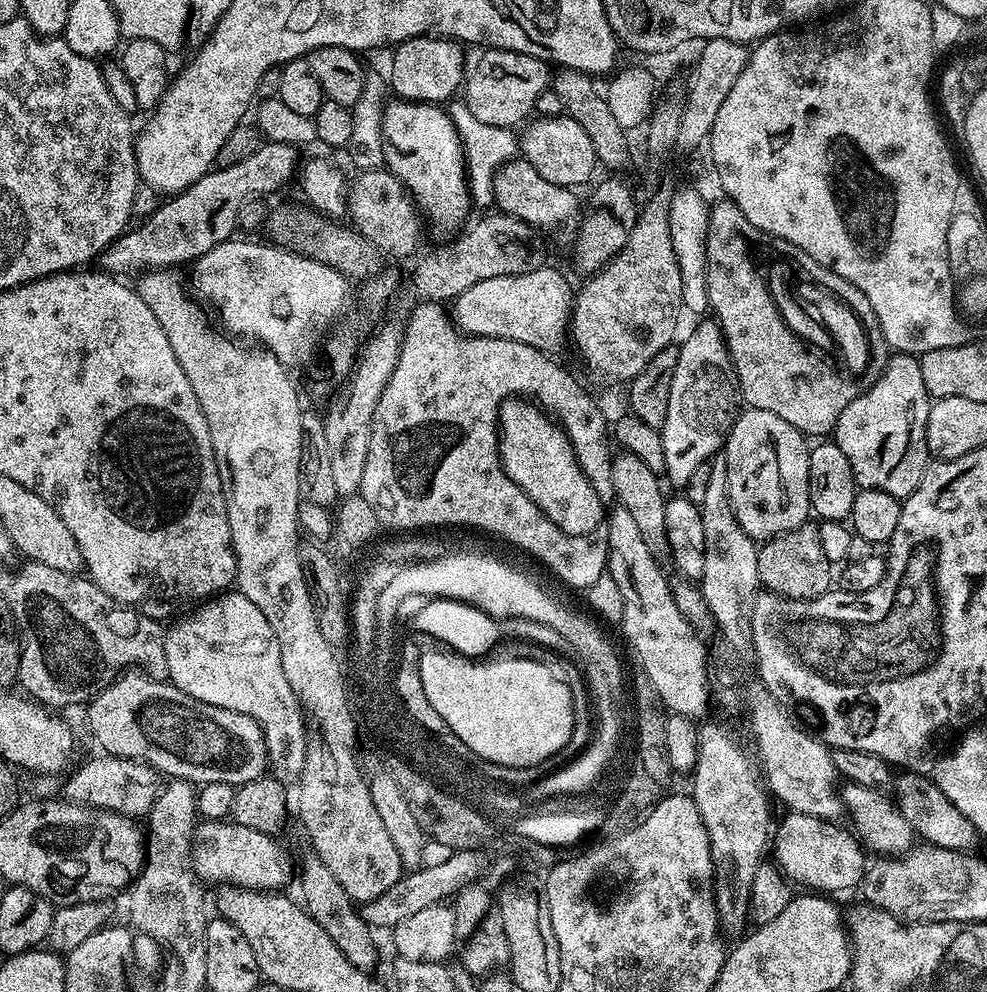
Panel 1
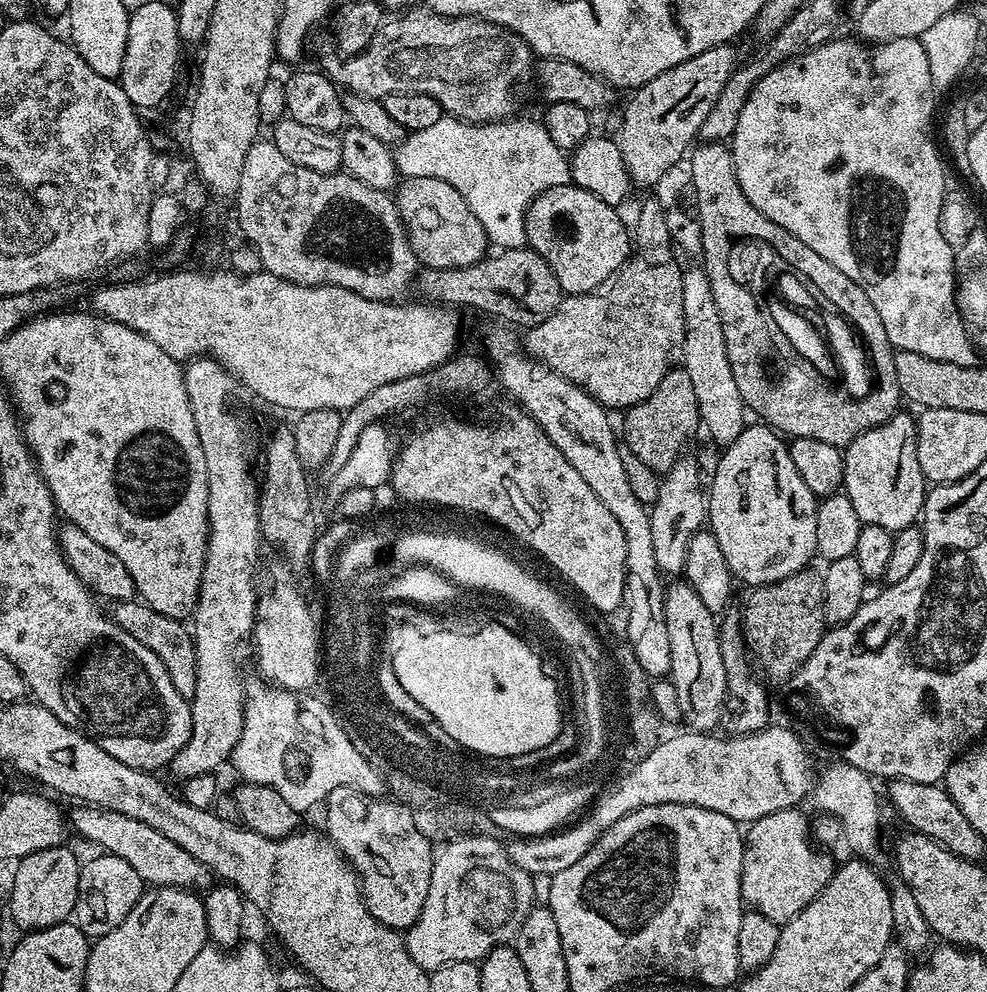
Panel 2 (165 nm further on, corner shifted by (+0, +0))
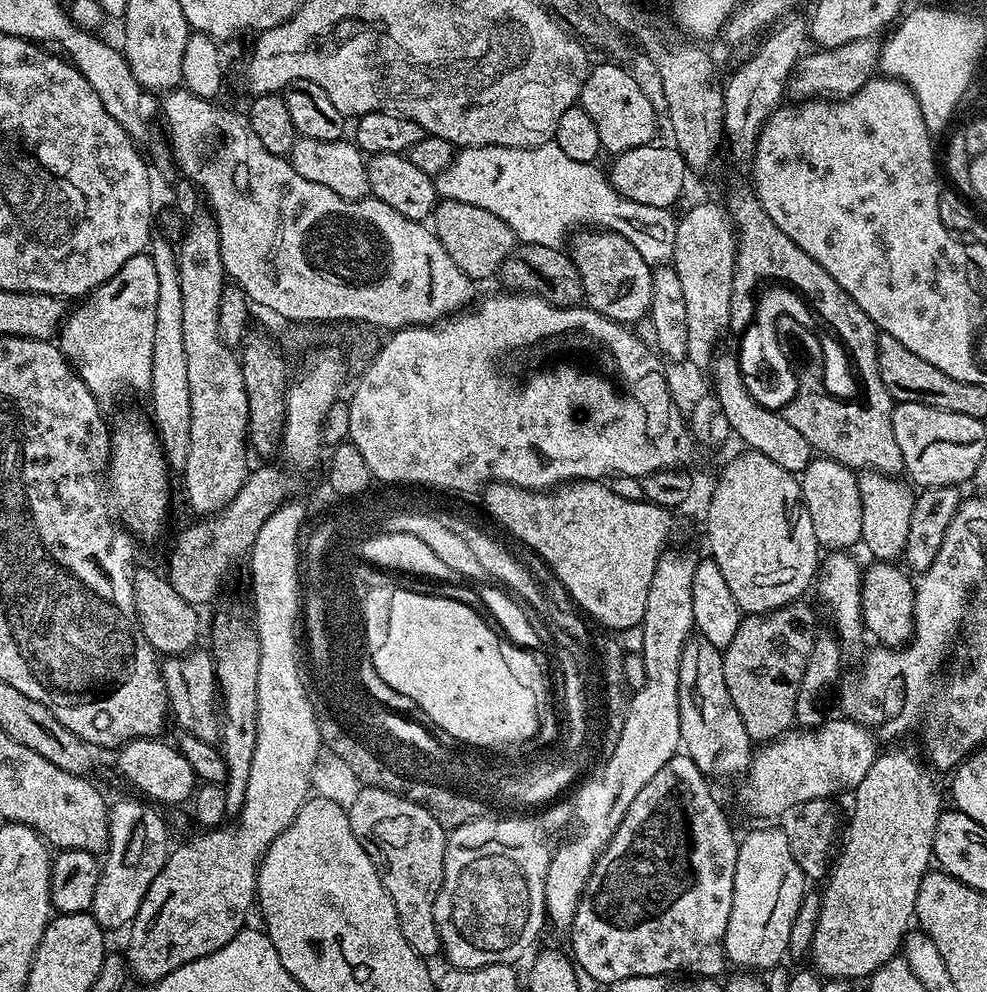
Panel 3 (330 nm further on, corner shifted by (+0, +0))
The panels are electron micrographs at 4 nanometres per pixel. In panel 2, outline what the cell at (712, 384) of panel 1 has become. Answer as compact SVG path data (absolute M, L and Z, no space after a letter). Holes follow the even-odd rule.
M677 460L669 472L663 473L657 500L650 505L650 538L654 538L654 558L661 573L683 573L686 546L694 533L706 524L706 488L700 485L700 468L692 460Z

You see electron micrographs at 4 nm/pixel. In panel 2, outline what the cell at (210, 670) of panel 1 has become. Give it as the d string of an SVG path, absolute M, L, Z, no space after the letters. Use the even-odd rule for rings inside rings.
M260 678L247 685L242 738L232 752L232 760L240 763L236 768L239 779L278 790L278 794L282 794L282 798L286 798L289 806L294 806L299 814L310 811L315 804L323 805L334 790L347 784L367 796L383 797L386 792L383 774L355 749L342 721L318 697L312 695L316 694L277 688L275 684Z

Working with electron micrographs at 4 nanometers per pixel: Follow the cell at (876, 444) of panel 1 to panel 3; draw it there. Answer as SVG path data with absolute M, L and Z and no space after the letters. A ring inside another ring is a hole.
M864 470L858 476L858 490L862 494L863 547L868 547L873 561L899 561L906 550L906 537L910 535L910 510L914 510L916 501L913 489L903 479Z

